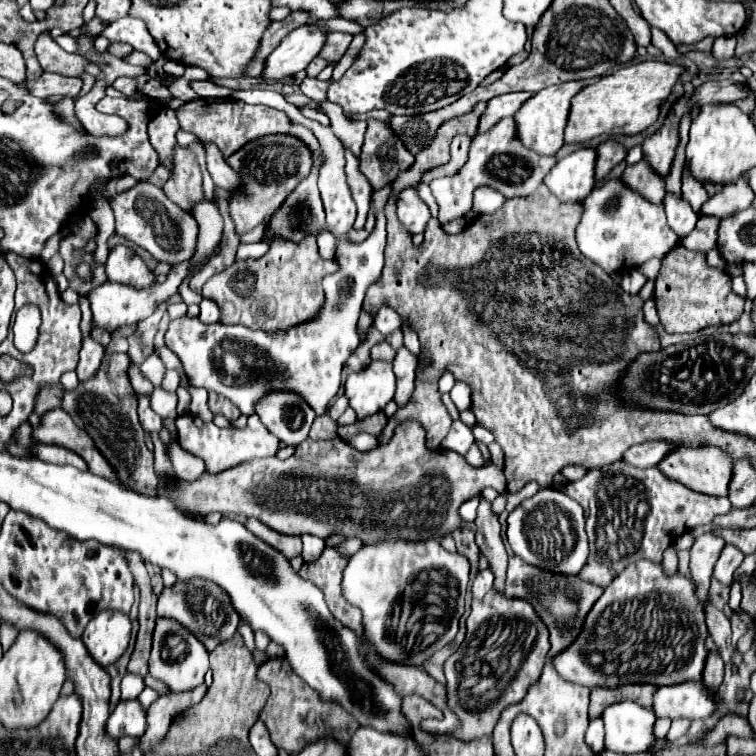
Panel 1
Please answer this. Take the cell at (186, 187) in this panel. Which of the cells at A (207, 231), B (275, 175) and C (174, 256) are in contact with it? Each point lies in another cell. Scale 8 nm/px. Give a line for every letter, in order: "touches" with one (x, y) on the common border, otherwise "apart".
A: touches (193, 204)
B: apart
C: touches (173, 201)

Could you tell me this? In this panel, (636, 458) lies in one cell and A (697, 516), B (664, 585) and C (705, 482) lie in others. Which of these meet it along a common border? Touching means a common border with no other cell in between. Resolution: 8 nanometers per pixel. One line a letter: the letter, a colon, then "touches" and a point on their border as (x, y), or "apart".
A: touches (637, 467)
B: apart
C: touches (665, 455)

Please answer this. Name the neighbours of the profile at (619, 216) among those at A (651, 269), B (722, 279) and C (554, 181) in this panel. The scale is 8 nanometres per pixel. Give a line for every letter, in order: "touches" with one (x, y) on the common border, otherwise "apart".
A: touches (648, 259)
B: touches (669, 249)
C: touches (588, 194)

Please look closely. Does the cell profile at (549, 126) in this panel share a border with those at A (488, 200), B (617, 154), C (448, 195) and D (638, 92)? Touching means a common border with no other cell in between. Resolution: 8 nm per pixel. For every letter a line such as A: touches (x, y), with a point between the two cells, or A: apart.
A: apart
B: apart
C: touches (524, 145)
D: touches (568, 113)

